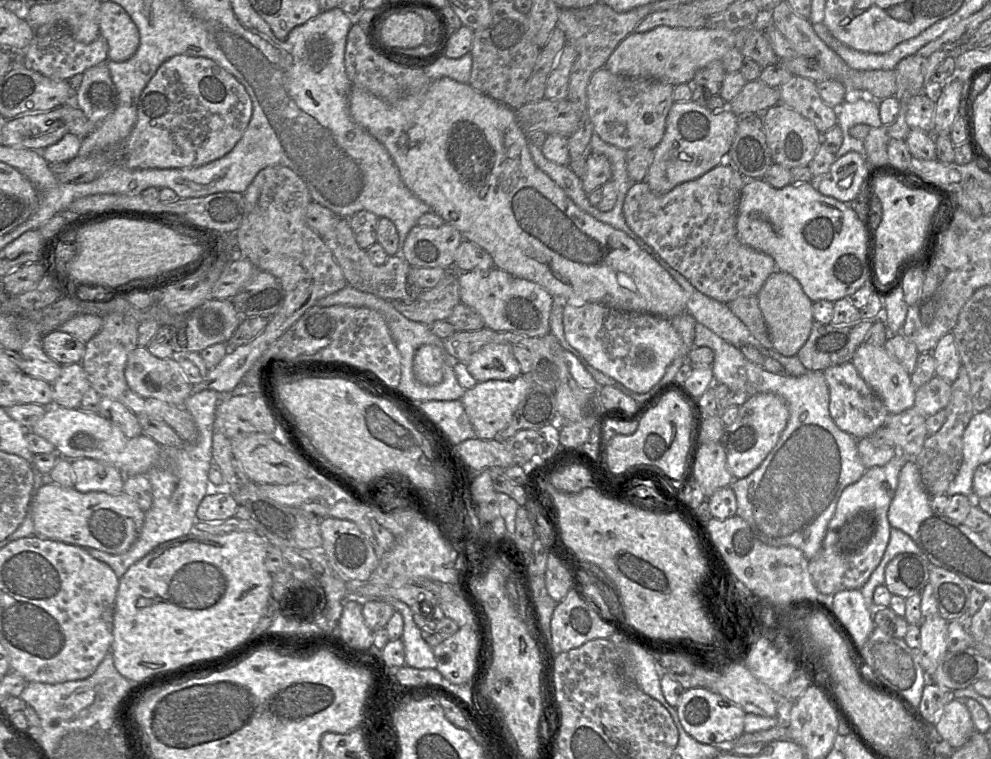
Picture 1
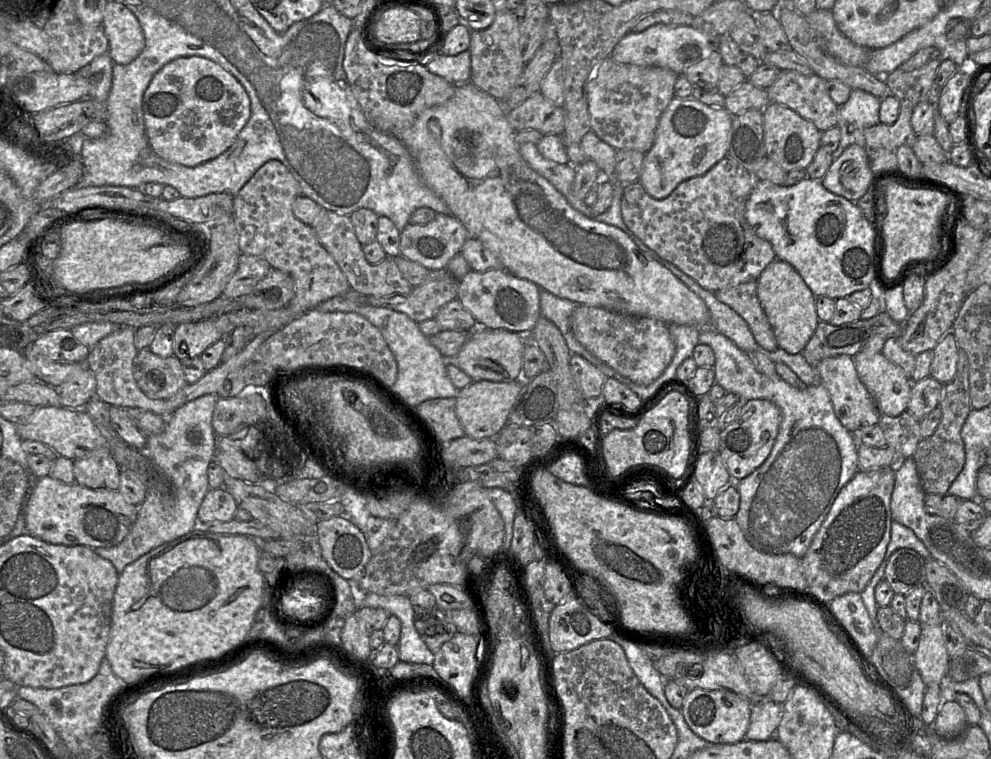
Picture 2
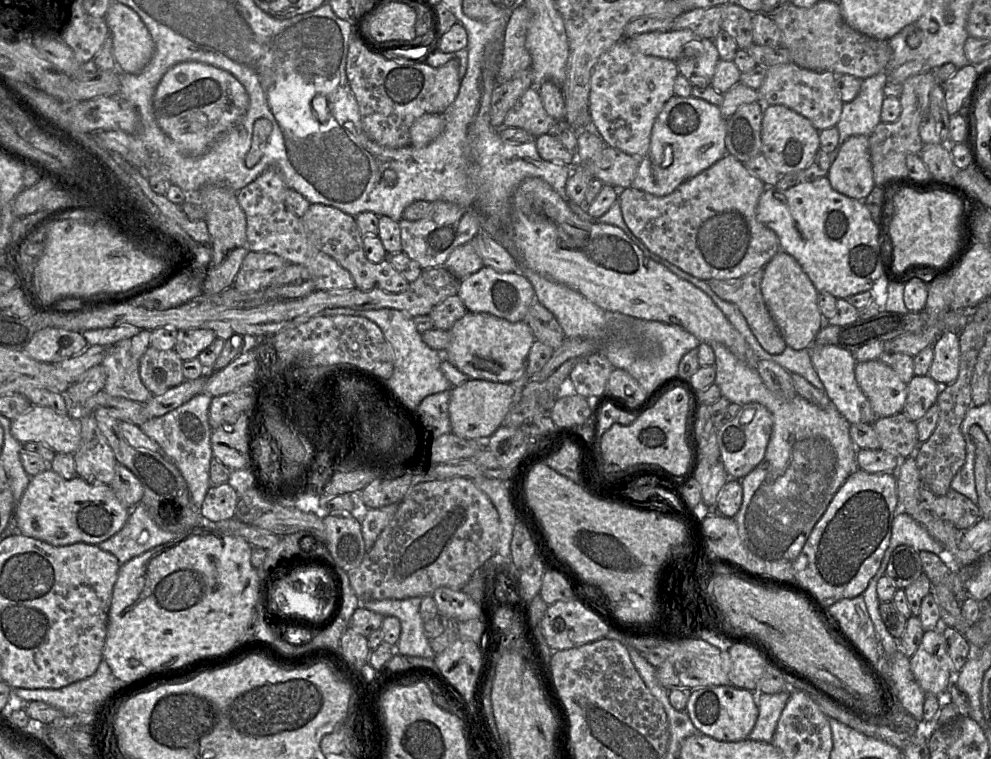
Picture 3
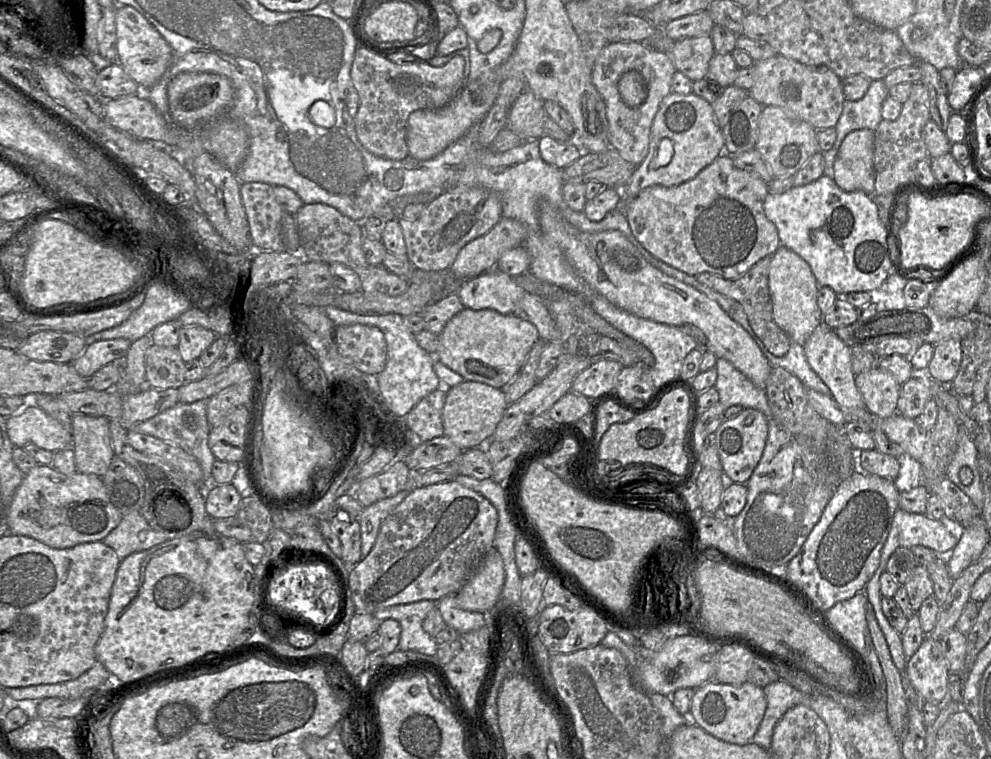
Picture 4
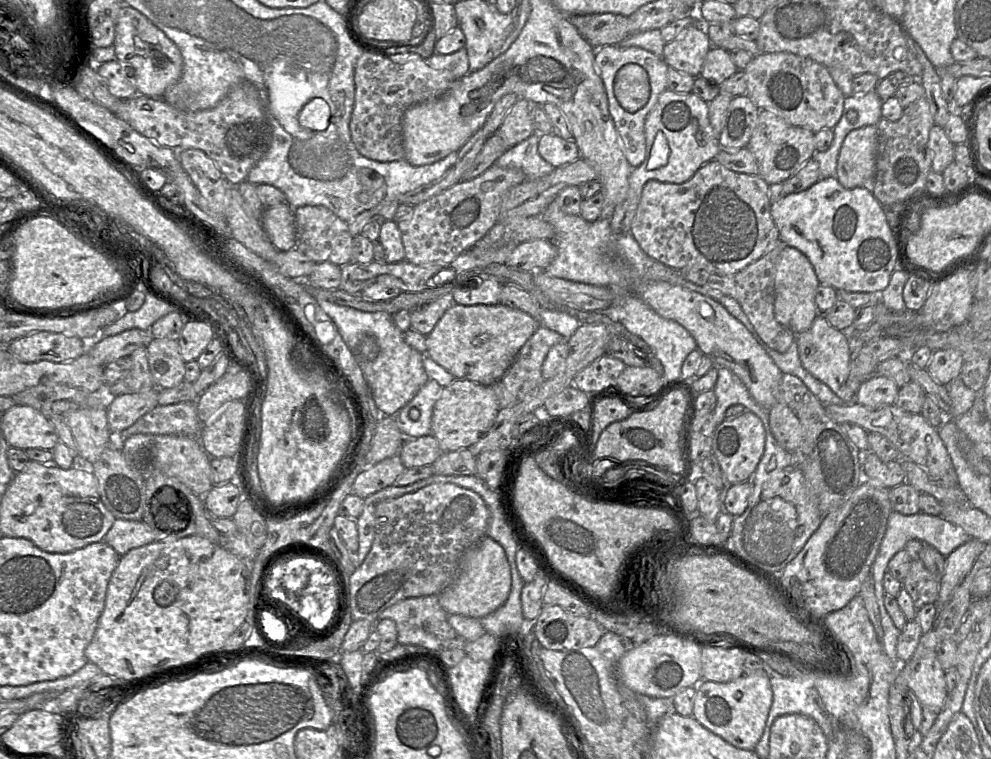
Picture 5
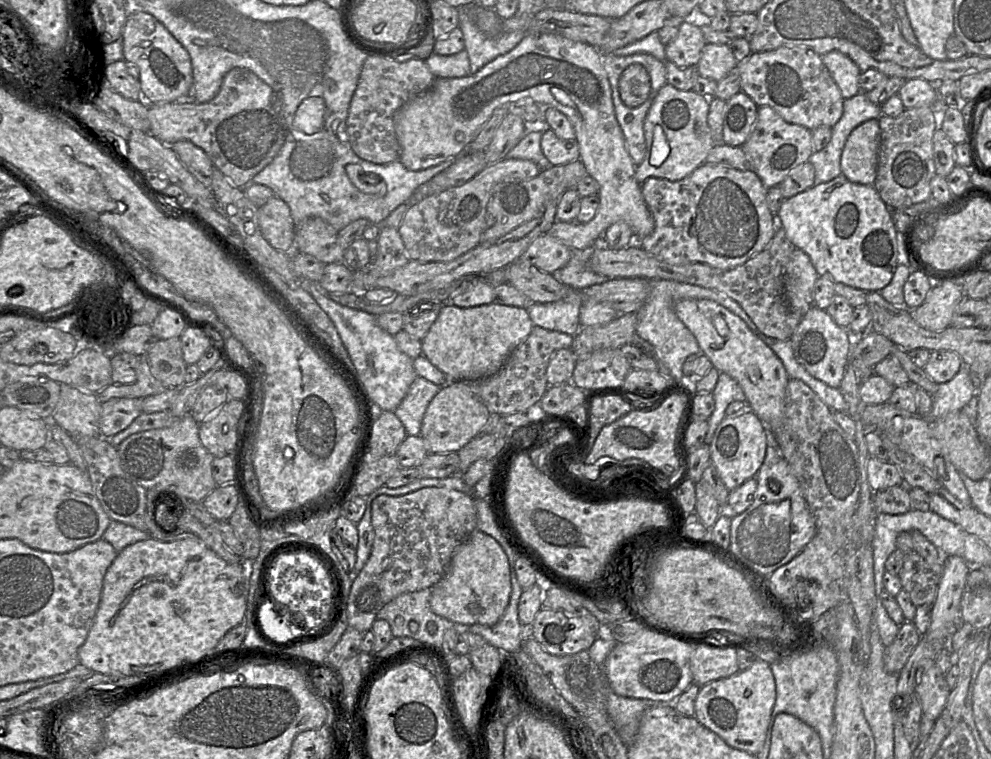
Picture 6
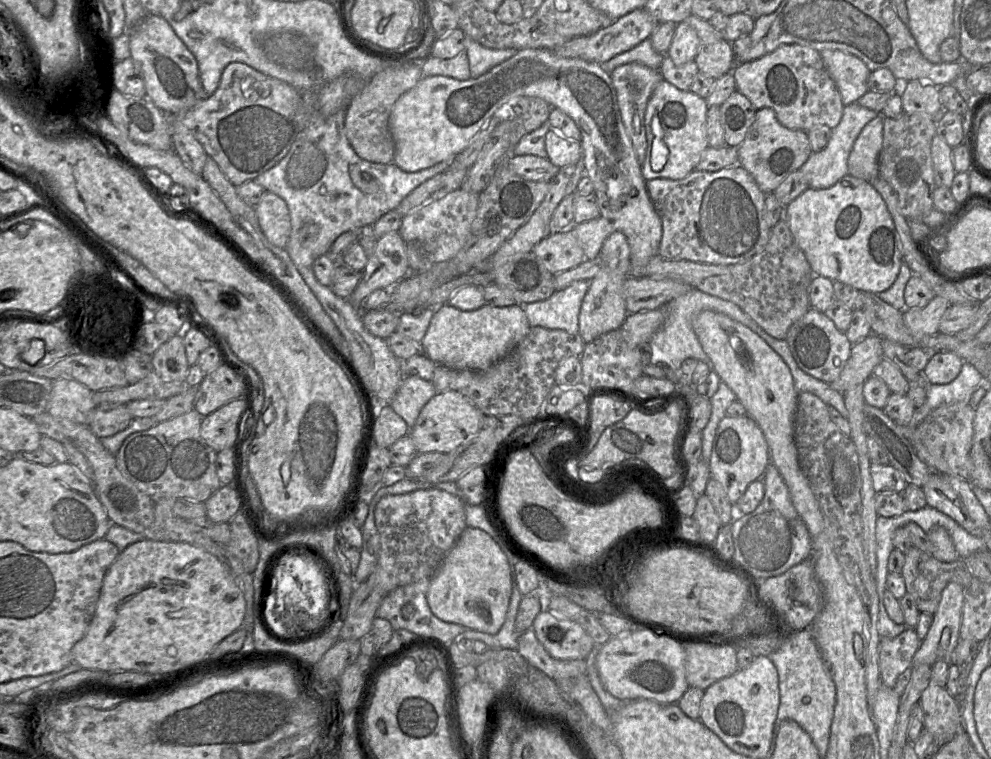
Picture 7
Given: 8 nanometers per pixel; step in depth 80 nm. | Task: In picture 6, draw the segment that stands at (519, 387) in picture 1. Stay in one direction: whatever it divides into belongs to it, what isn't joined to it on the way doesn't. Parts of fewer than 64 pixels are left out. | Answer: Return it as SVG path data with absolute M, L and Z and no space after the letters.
M448 381L429 403L421 425L420 436L429 453L457 452L487 424L491 413L471 391L468 381Z

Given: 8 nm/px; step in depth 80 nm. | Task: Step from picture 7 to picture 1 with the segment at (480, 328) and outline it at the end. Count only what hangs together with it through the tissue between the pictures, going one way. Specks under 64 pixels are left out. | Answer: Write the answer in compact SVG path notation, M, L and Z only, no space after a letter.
M500 343L484 345L465 362L467 370L477 382L516 378L522 373L512 347Z

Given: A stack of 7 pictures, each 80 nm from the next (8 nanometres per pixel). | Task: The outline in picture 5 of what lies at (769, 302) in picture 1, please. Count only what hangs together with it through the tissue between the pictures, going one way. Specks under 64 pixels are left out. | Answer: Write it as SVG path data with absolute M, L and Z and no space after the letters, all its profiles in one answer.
M784 247L775 268L774 314L776 320L796 334L807 331L820 314L815 303L819 285L820 282L808 258L793 247Z

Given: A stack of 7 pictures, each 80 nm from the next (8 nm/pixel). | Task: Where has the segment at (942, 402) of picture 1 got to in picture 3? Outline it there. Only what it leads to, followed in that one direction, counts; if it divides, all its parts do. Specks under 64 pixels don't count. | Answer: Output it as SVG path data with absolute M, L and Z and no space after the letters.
M914 375L907 384L907 398L902 409L911 421L919 421L937 402L939 395L939 384L929 375Z

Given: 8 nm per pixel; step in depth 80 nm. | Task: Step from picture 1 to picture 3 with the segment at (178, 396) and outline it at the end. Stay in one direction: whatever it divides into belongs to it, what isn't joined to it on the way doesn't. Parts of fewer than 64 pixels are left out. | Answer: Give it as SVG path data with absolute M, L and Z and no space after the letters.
M149 346L139 360L142 383L153 396L164 394L168 389L185 381L183 361L172 350L158 350Z

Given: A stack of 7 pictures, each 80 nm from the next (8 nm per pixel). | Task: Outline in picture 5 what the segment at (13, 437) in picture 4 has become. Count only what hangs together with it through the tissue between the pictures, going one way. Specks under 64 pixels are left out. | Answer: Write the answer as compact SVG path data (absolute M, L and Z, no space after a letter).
M17 405L3 412L1 430L10 447L51 450L59 438L54 426L41 412L28 405Z

